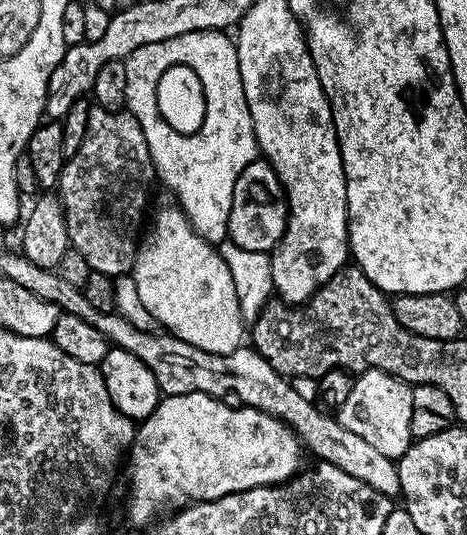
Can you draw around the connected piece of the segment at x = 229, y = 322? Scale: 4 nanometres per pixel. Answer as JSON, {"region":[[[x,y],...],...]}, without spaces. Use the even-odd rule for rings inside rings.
{"region":[[[163,207],[152,223],[150,220],[135,254],[135,266],[129,272],[135,278],[141,305],[153,313],[164,332],[218,355],[233,353],[245,339],[245,320],[241,317],[231,264],[219,256],[219,250],[192,229],[182,207]]]}

